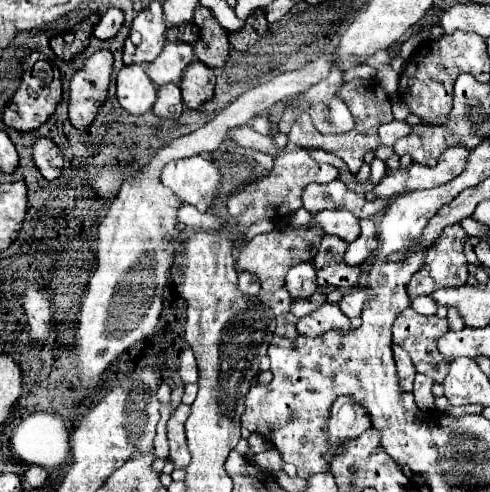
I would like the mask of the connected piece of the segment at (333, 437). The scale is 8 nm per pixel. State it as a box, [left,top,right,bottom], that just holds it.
[324,396,370,462]

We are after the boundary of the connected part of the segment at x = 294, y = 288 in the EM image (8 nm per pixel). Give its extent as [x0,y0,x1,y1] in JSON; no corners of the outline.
[286,264,316,300]

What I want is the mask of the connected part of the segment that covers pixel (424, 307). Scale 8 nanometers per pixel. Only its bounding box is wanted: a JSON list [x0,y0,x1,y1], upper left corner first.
[411,296,437,316]

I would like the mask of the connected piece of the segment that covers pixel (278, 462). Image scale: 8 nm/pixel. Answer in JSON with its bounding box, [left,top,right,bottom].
[254,448,284,472]

